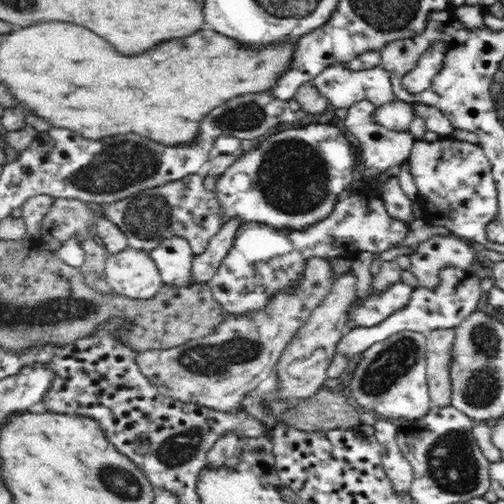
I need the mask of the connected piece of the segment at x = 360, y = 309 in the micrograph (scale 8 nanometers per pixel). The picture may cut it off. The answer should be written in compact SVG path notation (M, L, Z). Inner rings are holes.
M396 282L384 291L374 291L371 288L370 294L364 300L356 298L352 302L352 308L348 310L346 326L348 328L370 327L382 322L393 312L408 304L413 290L412 286L407 286L404 282Z

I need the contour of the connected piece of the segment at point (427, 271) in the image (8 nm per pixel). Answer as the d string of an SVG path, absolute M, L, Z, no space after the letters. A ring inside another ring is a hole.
M434 236L422 242L410 259L409 271L418 279L418 286L428 289L435 289L439 284L439 273L444 266L468 270L476 260L488 264L480 252L454 236Z

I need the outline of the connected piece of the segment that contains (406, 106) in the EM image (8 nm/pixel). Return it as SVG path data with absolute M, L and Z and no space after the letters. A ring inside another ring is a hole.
M394 98L392 102L376 105L372 112L372 124L384 127L389 131L404 132L409 130L410 122L414 120L415 108L412 102Z

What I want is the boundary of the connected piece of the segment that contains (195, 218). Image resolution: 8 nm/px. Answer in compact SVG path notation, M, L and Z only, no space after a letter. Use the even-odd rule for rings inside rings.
M203 173L198 175L190 175L177 181L164 183L159 187L144 189L135 195L126 197L125 199L116 201L110 205L101 206L101 216L108 217L112 223L116 224L120 230L123 230L127 237L128 245L135 250L152 251L158 248L158 245L172 236L184 238L191 247L195 256L200 256L206 252L210 240L218 234L225 224L222 219L222 211L215 191L208 190L203 185Z

